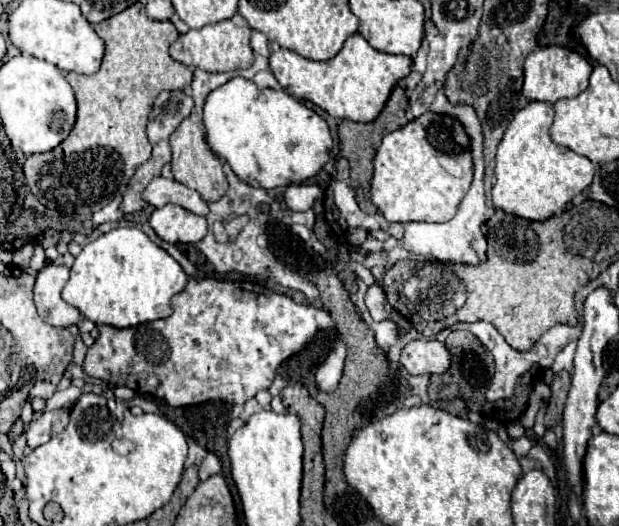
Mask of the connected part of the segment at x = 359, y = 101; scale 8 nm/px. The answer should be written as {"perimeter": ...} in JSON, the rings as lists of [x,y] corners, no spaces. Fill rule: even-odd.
{"perimeter":[[[354,32],[344,48],[326,62],[308,60],[288,48],[274,48],[270,68],[280,86],[294,98],[314,102],[330,116],[348,118],[354,122],[372,122],[384,108],[392,88],[412,72],[412,58],[374,50],[362,34]]]}

